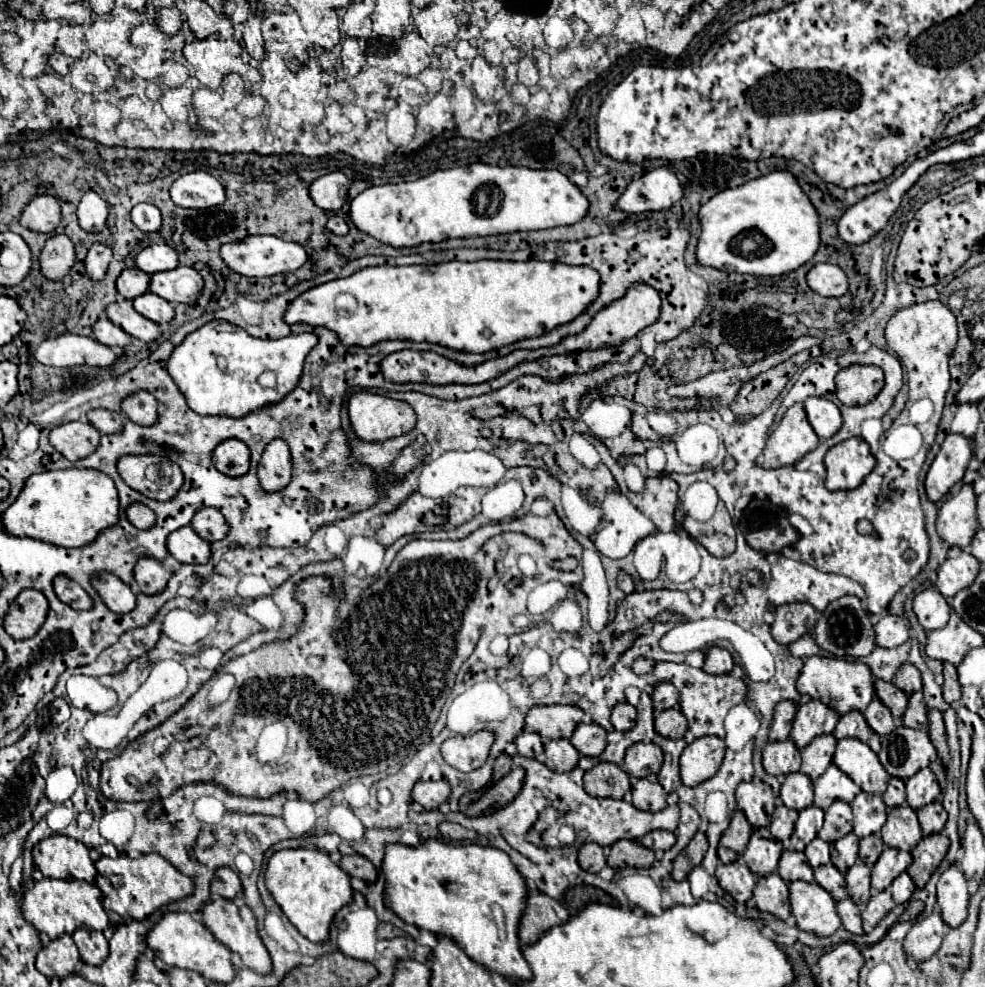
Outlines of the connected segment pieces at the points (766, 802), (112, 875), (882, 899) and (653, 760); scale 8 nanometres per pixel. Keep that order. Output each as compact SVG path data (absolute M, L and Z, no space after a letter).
M742 782L736 788L736 802L754 828L770 824L770 816L776 806L776 796L768 784Z
M144 854L142 858L128 858L128 856L118 856L116 860L112 858L100 858L96 862L98 878L96 886L104 894L104 908L116 912L124 920L144 920L150 914L158 912L162 906L170 902L178 902L182 898L188 898L194 894L194 880L176 870L166 858L160 854Z
M882 890L878 894L874 894L870 900L868 900L868 906L866 910L862 912L862 922L864 922L864 932L870 932L876 928L876 924L896 906L896 902L892 900L890 892L888 890Z
M638 742L626 750L624 770L634 778L646 778L650 774L658 774L662 766L662 750L652 742Z

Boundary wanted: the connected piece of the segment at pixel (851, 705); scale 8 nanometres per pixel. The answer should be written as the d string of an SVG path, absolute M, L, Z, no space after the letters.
M812 656L804 664L800 678L798 678L798 692L826 702L828 706L832 706L840 714L846 714L850 710L864 712L866 706L876 696L874 676L866 664L848 662L848 660L840 660L840 658L822 658L822 656Z

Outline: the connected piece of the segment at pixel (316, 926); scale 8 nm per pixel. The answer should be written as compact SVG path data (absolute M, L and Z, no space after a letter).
M314 848L280 850L272 854L264 878L270 896L282 908L286 918L302 936L316 944L324 944L328 940L328 932L336 912L342 906L350 904L354 896L350 876L340 866L336 866L326 852Z

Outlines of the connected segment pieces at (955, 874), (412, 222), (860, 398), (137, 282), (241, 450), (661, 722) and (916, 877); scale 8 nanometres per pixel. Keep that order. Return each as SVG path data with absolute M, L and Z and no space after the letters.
M950 864L938 880L938 910L948 926L960 926L966 920L968 882L958 864Z
M470 164L470 168L436 170L414 182L370 186L350 202L350 218L360 232L388 246L412 248L448 238L572 226L588 214L588 208L588 198L558 170Z
M850 366L838 372L838 400L846 406L872 402L884 386L884 372L878 366Z
M128 268L128 270L122 270L118 282L118 292L126 298L126 300L134 300L142 294L148 292L148 286L150 286L150 274L138 270L138 268Z
M234 438L224 440L214 448L212 462L226 476L232 476L232 478L244 476L250 470L248 446L242 440L234 440Z
M670 708L670 710L664 710L662 714L656 716L654 728L664 738L682 738L684 732L688 730L688 722L680 710Z
M938 832L938 834L930 834L930 836L924 836L914 848L912 848L912 864L910 868L906 870L910 874L910 878L914 880L914 884L918 888L922 888L932 872L938 868L938 864L942 862L946 850L948 850L950 842L948 842L948 836Z

